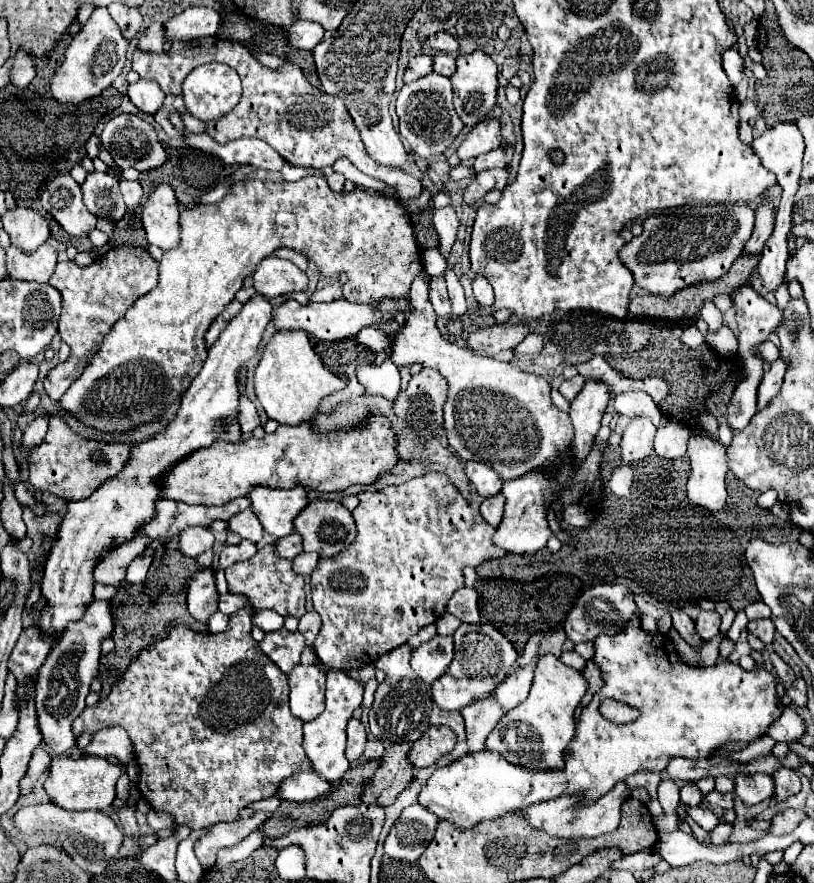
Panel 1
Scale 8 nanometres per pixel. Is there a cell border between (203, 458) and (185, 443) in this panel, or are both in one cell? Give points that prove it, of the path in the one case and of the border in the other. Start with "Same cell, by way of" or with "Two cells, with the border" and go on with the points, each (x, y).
Two cells, with the border (170, 467), (181, 462), (182, 459), (187, 458), (190, 453), (198, 449), (210, 447), (212, 443), (218, 441), (225, 441)

